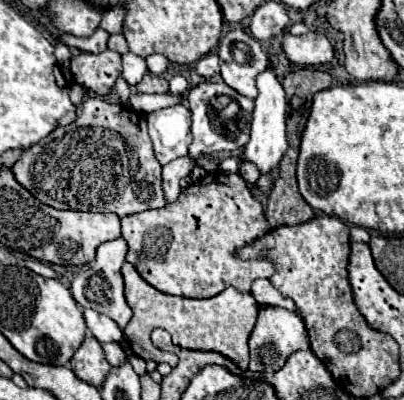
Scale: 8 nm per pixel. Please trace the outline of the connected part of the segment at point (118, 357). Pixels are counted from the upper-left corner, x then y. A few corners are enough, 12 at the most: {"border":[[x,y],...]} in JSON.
{"border":[[103,343],[111,365],[121,365],[125,353],[119,343]]}

